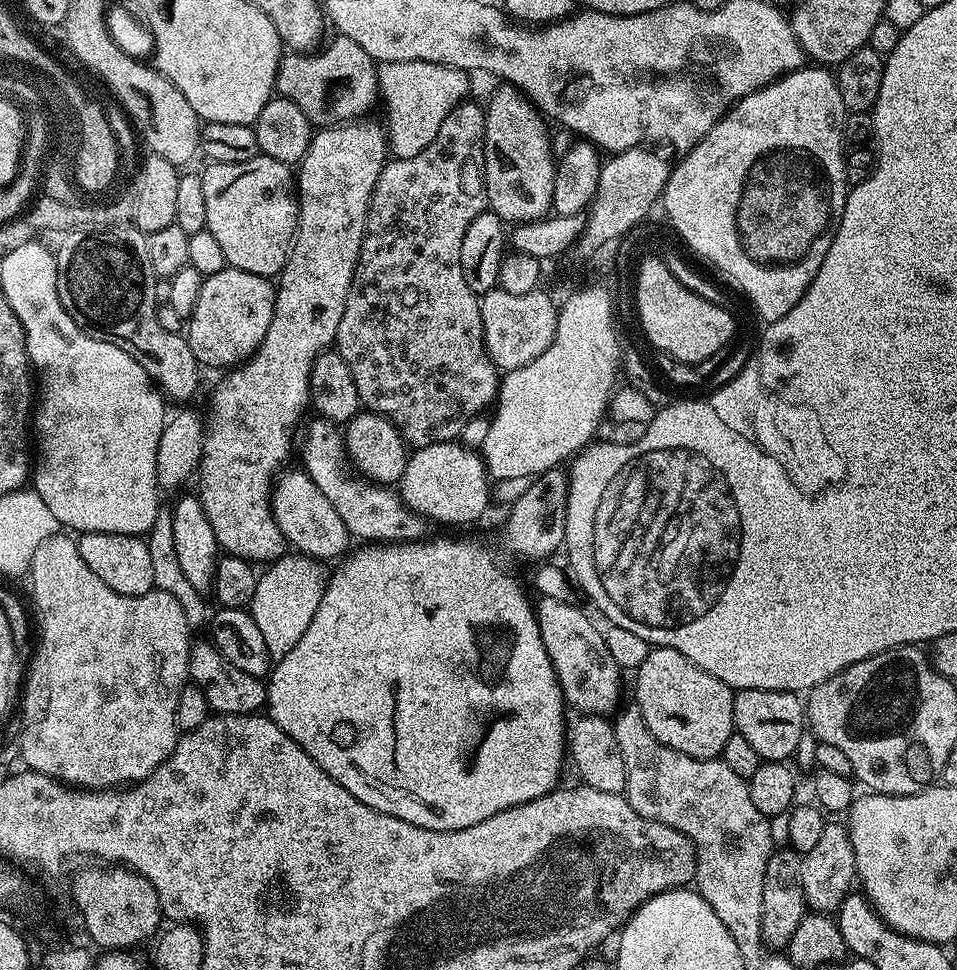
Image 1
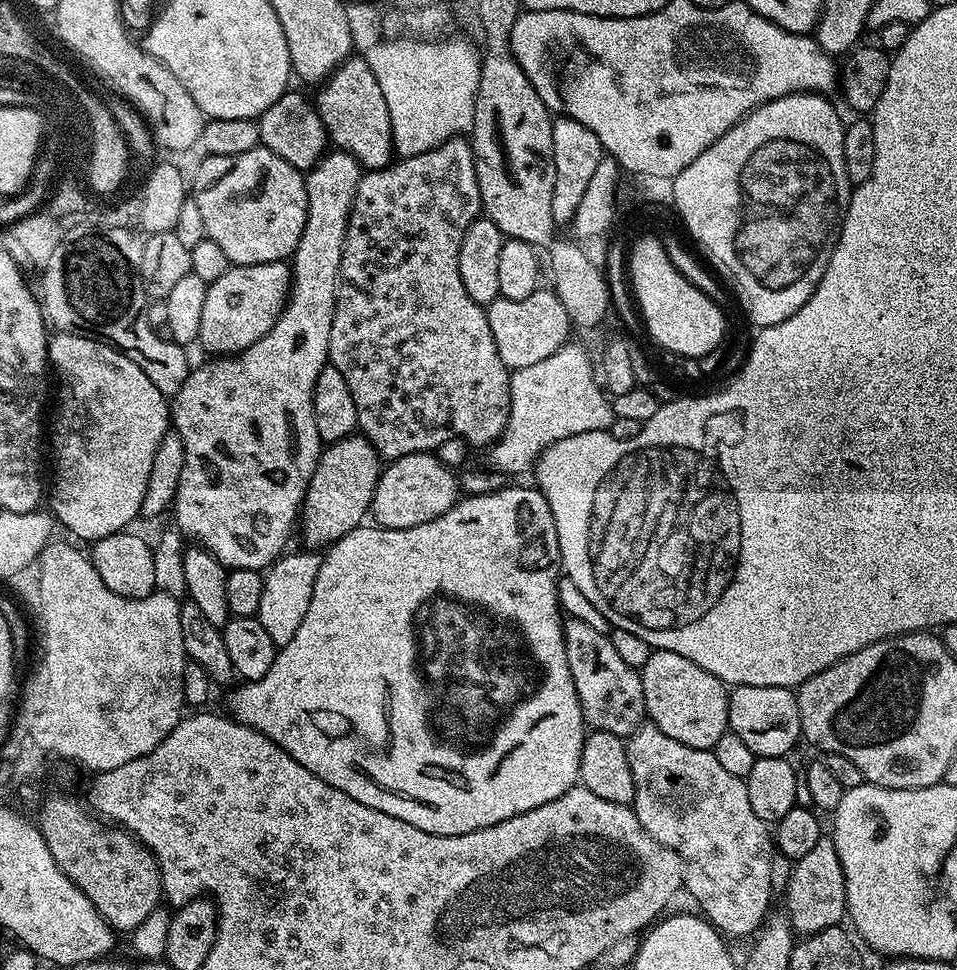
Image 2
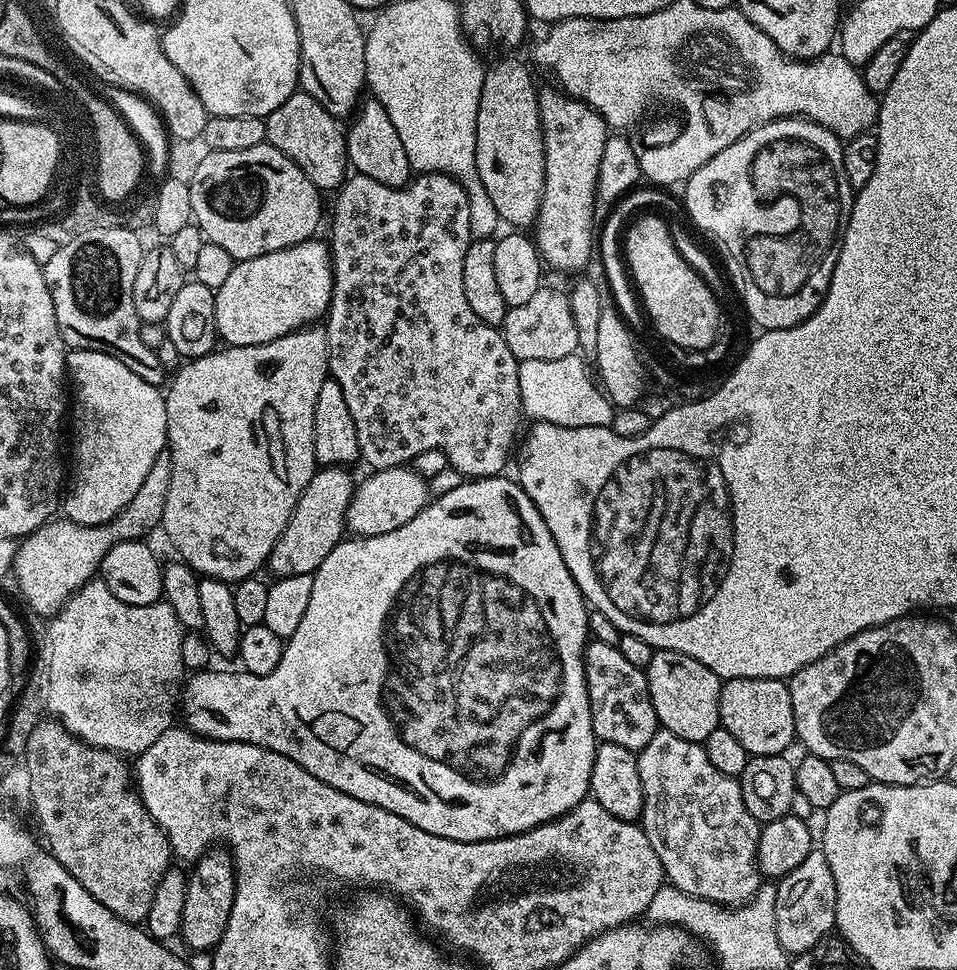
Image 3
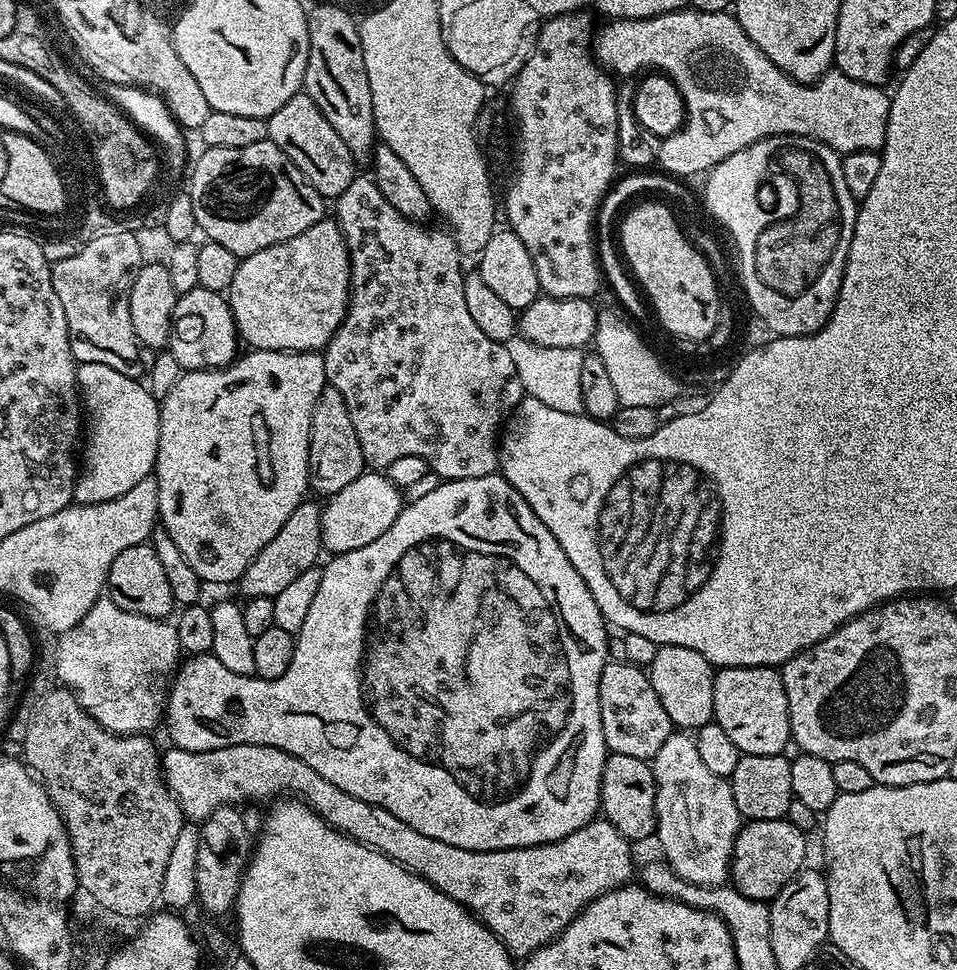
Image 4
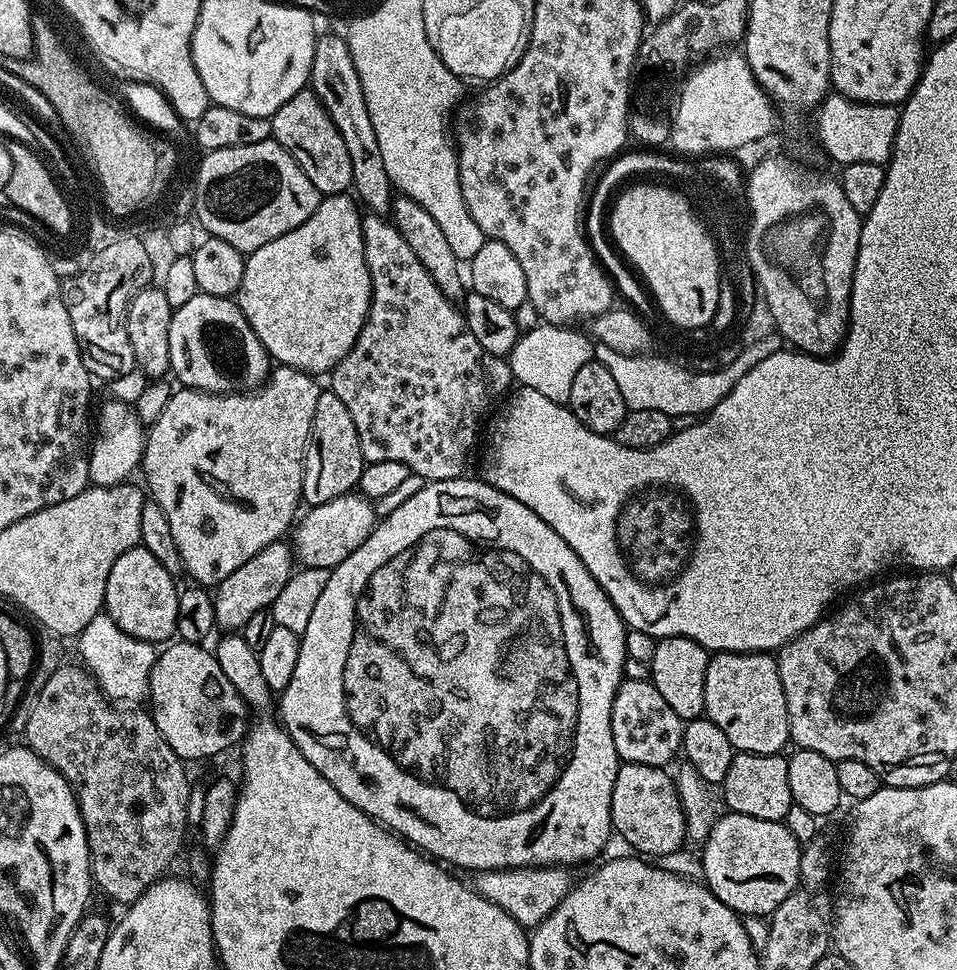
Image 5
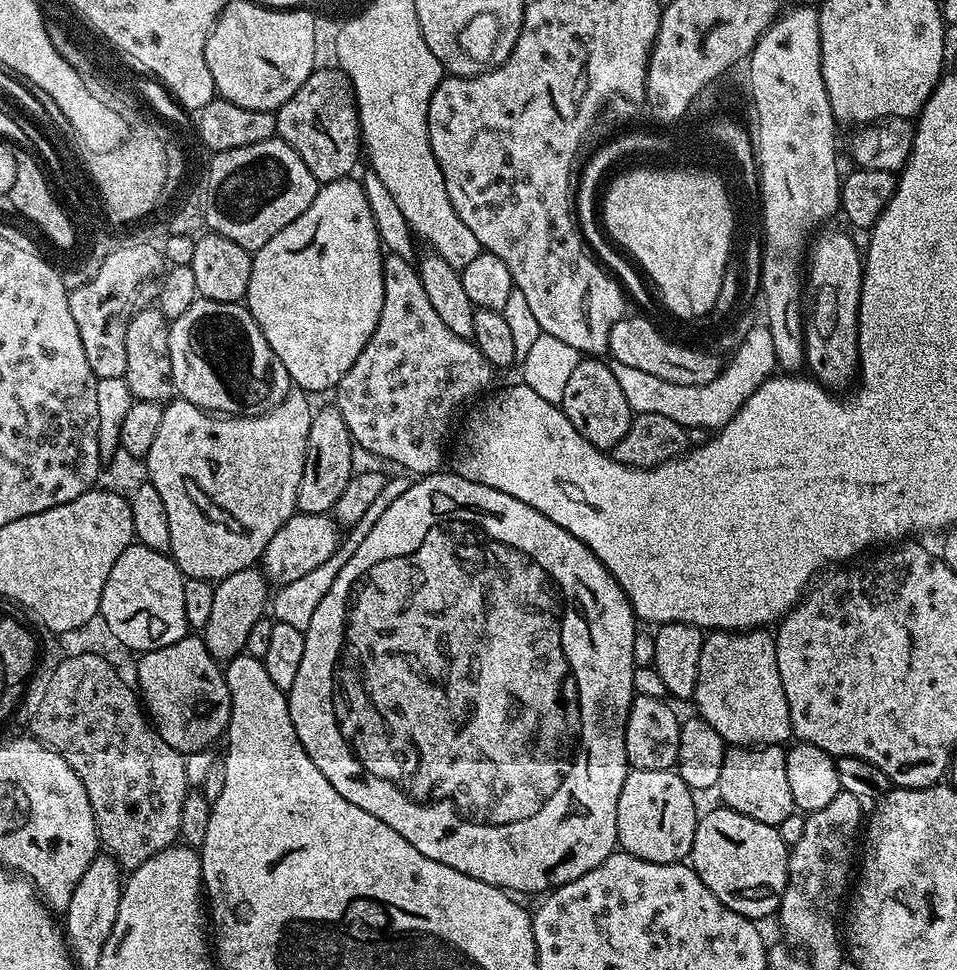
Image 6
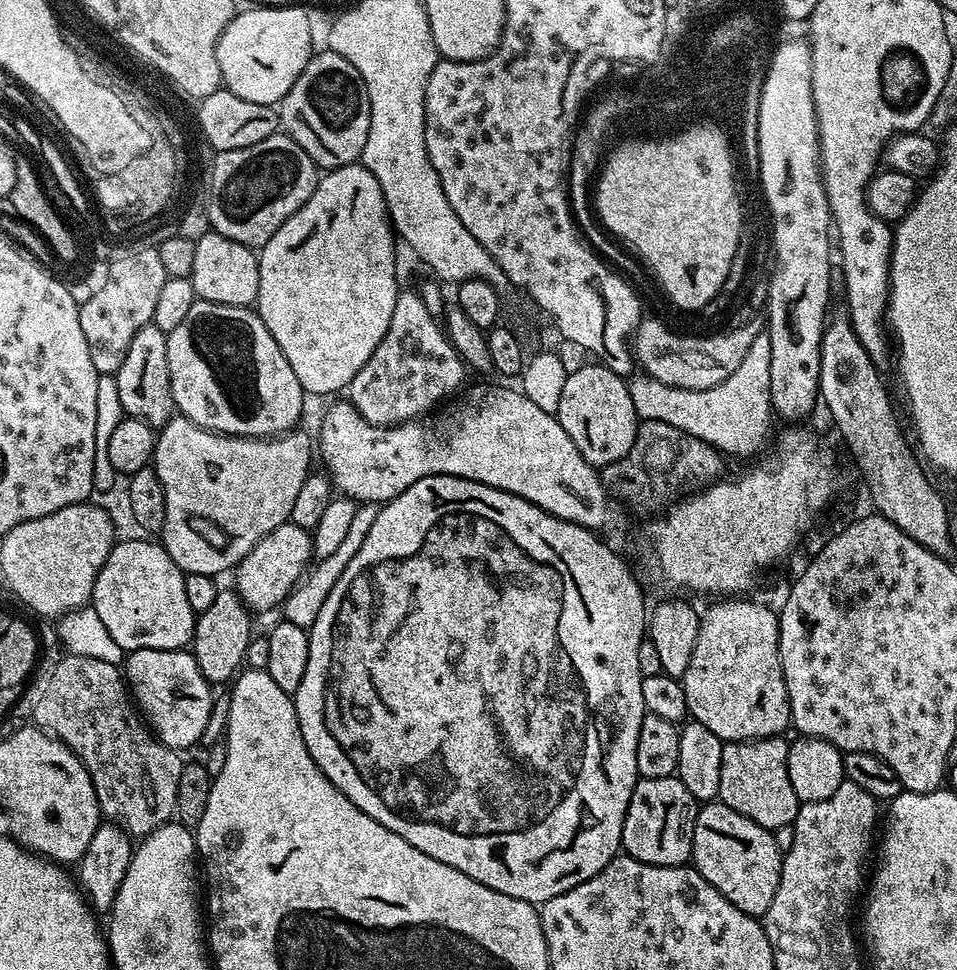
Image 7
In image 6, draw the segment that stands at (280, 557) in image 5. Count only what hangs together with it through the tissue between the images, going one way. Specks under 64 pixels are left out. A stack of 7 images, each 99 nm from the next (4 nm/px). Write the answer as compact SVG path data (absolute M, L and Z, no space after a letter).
M256 566L238 570L238 574L230 574L215 585L214 606L210 609L210 618L202 629L204 648L212 655L213 660L227 662L244 652L250 626L254 626L254 622L258 622L265 615L269 600L269 581Z

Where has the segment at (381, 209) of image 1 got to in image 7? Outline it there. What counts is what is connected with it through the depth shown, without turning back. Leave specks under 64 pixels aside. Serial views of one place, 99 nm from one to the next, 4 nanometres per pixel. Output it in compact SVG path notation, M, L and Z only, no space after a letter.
M400 290L396 293L394 314L390 314L390 326L382 342L374 346L374 354L370 354L366 366L362 366L362 370L358 370L358 374L354 374L354 378L349 382L346 399L366 422L379 428L389 428L431 413L437 405L447 401L465 383L464 372L466 373L464 359L456 353L448 340L448 333L438 323L437 317L436 320L432 317L432 312L424 305L423 298L416 292Z

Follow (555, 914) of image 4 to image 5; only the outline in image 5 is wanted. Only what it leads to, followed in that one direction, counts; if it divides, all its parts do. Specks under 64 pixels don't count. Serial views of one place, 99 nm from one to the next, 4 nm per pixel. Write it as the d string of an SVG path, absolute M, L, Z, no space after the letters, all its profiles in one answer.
M545 866L543 868L499 868L489 872L479 873L475 877L474 887L494 906L500 906L514 920L525 928L531 930L546 919L566 898L572 889L574 876L564 866Z

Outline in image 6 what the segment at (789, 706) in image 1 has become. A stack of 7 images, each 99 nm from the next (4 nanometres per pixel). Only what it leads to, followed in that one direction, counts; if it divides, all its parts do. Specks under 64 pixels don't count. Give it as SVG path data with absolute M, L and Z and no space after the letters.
M712 630L705 635L704 645L702 646L702 658L698 658L698 682L696 683L696 694L694 697L694 705L696 704L695 711L698 713L700 719L710 722L710 726L714 726L714 730L718 730L718 734L722 734L725 745L728 746L780 746L785 742L784 739L789 739L792 736L792 723L790 722L790 710L786 702L786 694L782 690L782 678L778 674L778 658L776 657L776 642L773 633L768 630L745 630L742 632L722 632L719 630Z

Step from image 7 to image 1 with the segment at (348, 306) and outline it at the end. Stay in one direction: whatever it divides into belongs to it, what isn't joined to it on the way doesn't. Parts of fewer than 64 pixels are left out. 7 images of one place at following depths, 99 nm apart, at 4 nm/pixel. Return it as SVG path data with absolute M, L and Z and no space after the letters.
M227 266L218 274L204 277L198 302L194 302L194 310L186 320L186 339L199 364L205 369L228 370L251 358L274 318L276 290L277 285L267 276Z

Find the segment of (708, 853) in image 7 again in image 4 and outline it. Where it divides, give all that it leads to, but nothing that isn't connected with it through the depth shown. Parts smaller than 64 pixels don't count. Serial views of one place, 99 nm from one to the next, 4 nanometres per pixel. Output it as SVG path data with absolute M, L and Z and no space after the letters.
M787 818L745 823L736 836L732 851L731 887L746 894L746 898L771 902L805 867L808 844L804 838L806 832L792 825Z

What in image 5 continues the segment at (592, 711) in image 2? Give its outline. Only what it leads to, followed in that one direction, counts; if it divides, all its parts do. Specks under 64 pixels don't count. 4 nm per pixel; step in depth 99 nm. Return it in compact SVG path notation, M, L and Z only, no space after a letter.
M625 679L616 692L612 707L612 733L614 750L618 750L625 764L641 764L664 768L675 756L681 755L680 743L684 737L685 721L670 710L662 694L652 685L651 679Z

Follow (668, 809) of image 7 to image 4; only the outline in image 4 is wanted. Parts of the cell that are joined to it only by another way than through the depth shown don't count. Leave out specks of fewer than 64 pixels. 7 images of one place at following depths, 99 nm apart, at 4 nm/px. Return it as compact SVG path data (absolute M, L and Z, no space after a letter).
M610 754L602 770L600 806L603 819L610 821L629 842L644 840L656 830L656 783L651 763L626 754Z

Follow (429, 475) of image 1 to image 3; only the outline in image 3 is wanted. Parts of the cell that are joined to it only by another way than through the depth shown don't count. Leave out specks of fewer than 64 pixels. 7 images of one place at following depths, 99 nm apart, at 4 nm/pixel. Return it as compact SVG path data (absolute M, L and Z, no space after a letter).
M412 466L382 468L373 471L364 481L355 485L352 501L348 507L346 528L352 536L373 536L390 534L398 526L406 526L414 514L418 514L430 499L427 479L424 479Z

